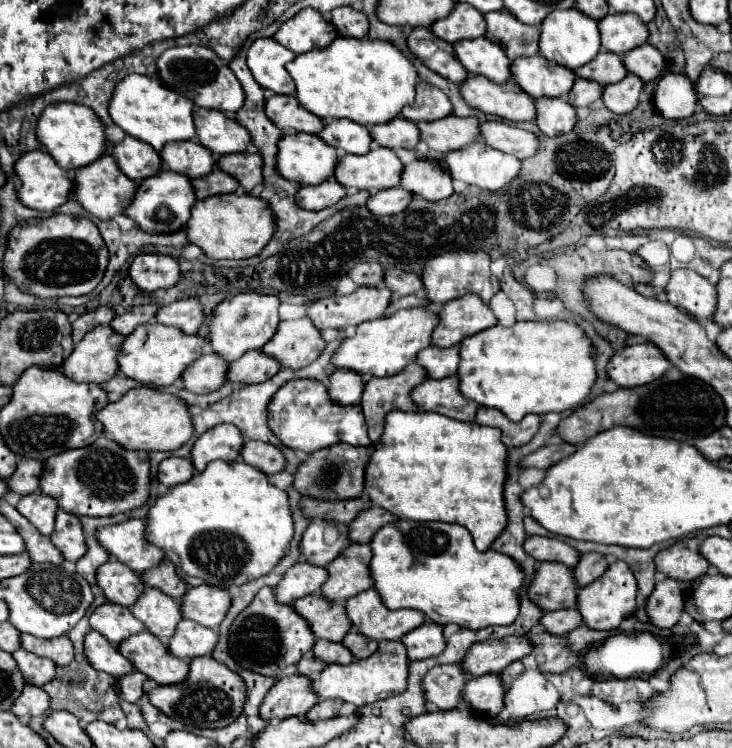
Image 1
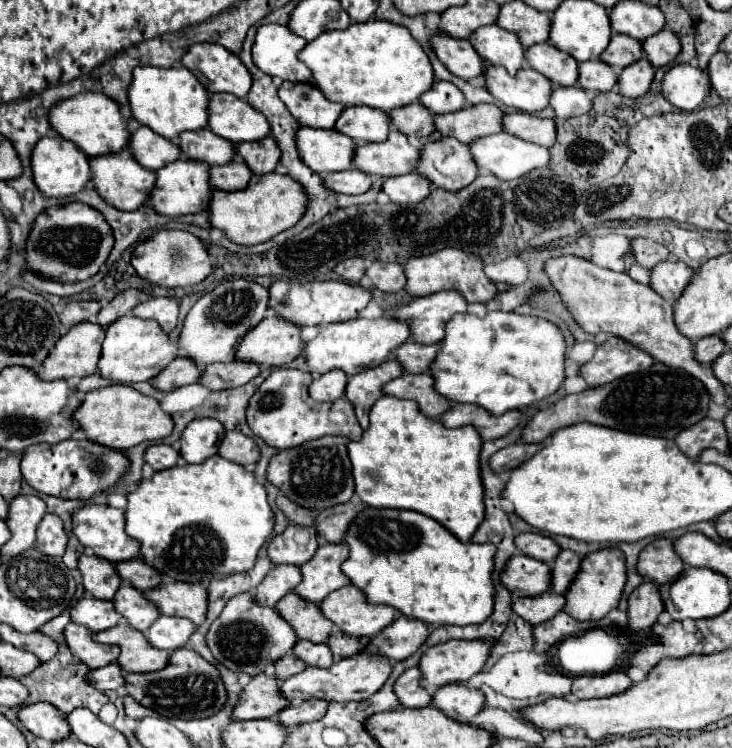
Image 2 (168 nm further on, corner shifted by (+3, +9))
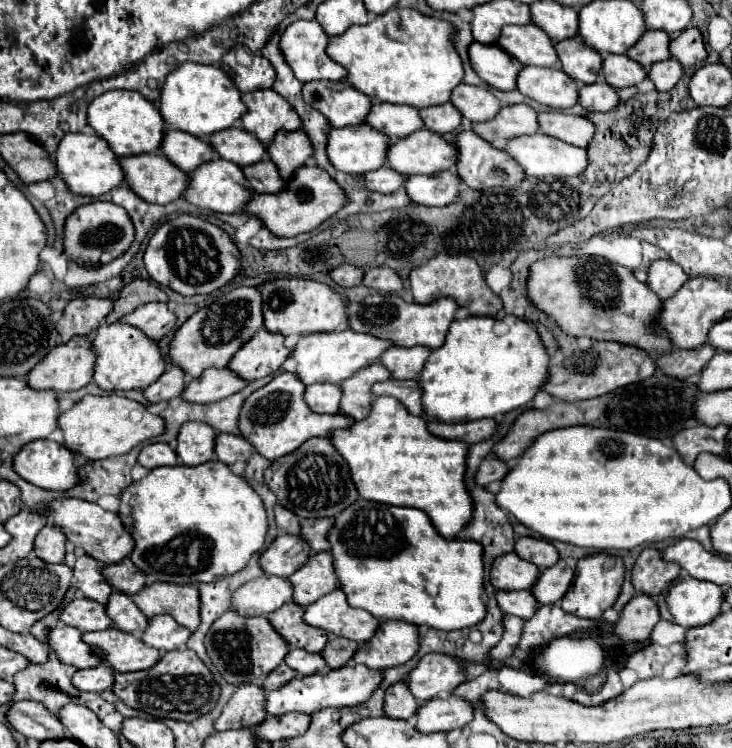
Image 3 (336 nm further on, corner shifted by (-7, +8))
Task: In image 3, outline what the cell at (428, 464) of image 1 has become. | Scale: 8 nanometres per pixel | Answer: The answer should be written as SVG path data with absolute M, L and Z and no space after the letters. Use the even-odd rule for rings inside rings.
M373 398L367 418L349 428L327 434L335 450L347 460L351 480L361 498L423 510L435 530L445 538L455 538L471 520L471 496L463 486L467 444L459 440L439 440L427 432L423 416L411 416L395 398Z

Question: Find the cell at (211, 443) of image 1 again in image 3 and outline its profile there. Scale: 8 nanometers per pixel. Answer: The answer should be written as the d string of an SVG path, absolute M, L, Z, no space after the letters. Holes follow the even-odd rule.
M187 422L177 434L177 456L185 466L199 466L215 458L215 430L209 424Z

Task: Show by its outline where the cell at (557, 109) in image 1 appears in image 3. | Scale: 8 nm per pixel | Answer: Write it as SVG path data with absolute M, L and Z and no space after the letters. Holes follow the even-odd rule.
M597 82L591 86L581 86L579 104L589 112L609 112L621 104L621 98L607 82Z

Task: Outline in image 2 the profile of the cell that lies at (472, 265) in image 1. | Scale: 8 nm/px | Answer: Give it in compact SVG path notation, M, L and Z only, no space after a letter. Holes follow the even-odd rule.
M445 247L441 251L435 251L431 255L423 255L423 257L413 257L407 261L405 265L405 275L407 275L407 293L411 297L425 297L431 293L439 293L445 289L455 289L459 291L469 303L481 301L487 303L491 299L495 299L497 295L497 287L495 283L485 275L483 271L483 259L477 253L467 253L461 251L457 247Z

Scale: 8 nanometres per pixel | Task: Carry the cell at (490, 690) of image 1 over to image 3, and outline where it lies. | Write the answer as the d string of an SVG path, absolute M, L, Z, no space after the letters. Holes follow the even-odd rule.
M457 696L433 698L419 706L415 714L415 728L419 732L449 732L463 728L473 720L473 706Z

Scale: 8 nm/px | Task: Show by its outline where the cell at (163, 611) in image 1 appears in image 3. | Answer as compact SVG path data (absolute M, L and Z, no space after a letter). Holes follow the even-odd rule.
M113 590L109 596L109 602L105 604L107 616L113 620L113 628L129 632L129 634L139 634L147 626L147 616L135 606L135 602L123 594Z

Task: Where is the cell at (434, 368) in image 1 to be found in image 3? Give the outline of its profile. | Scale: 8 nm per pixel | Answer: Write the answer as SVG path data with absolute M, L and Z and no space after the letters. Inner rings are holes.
M391 346L383 352L383 366L391 372L393 380L417 380L429 354L431 350L425 346L413 348Z

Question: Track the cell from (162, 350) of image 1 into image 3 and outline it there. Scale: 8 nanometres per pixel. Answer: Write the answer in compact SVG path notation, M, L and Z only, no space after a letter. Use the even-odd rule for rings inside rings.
M103 324L93 334L93 354L95 354L95 372L93 380L101 390L133 390L147 388L163 374L167 362L163 360L155 340L147 338L141 330L129 324Z

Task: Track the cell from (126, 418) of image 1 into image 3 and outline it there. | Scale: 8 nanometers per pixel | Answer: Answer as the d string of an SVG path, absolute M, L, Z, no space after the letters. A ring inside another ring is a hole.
M119 394L85 396L73 408L59 414L59 428L63 430L63 446L67 450L85 456L87 460L105 460L131 452L137 444L163 432L163 418L153 416L135 400Z

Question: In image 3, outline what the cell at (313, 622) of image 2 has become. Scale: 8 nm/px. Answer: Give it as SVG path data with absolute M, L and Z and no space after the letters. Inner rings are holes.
M295 602L283 604L279 610L267 614L271 626L283 636L289 648L303 648L307 652L321 652L327 644L327 634L303 622L303 608Z

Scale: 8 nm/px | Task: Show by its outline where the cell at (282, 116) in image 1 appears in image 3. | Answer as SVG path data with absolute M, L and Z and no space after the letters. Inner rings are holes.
M347 80L307 82L303 86L303 100L323 112L333 128L363 124L373 106L371 98L351 88Z

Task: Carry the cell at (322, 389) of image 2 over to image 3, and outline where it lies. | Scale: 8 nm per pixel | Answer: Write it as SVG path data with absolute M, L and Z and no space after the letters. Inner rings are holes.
M311 384L305 388L303 400L317 414L337 414L339 396L341 396L341 390L337 384Z

